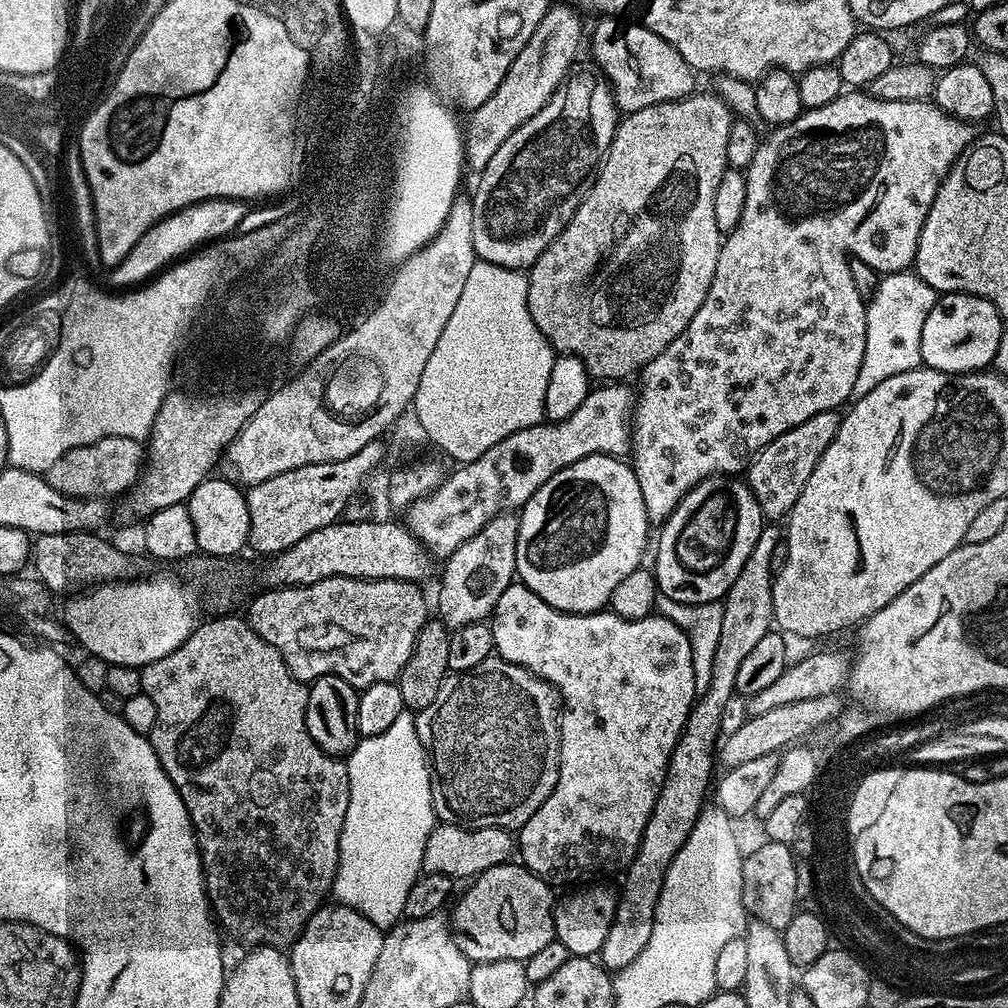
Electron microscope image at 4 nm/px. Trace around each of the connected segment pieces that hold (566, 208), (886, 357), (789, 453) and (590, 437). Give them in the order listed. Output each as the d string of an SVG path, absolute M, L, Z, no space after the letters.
M573 71L550 102L494 150L494 158L490 158L484 171L479 173L476 193L470 196L474 210L474 250L479 259L503 268L531 269L533 262L574 218L585 194L592 188L618 123L616 99L612 97L608 81L603 75L592 72Z
M915 271L889 272L879 277L879 284L866 304L866 354L862 354L862 370L858 370L852 400L866 398L874 386L894 378L894 374L921 367L922 326L937 299L936 291L926 286Z
M836 410L814 414L814 418L806 418L806 422L802 422L802 426L794 426L794 430L786 430L786 434L774 438L774 442L752 457L746 469L746 483L754 498L758 498L765 521L783 521L791 512L794 502L798 502L798 494L802 494L806 478L810 478L810 474L814 474L814 466L818 466L818 458L822 458L822 454L826 454L826 446L834 442L840 417L841 413Z
M620 382L596 387L570 418L518 430L502 438L498 446L490 446L477 460L460 464L457 472L449 471L429 496L415 500L407 508L406 527L433 557L447 558L496 515L523 508L538 486L550 482L558 470L587 456L627 457L632 443L633 389L631 392Z

